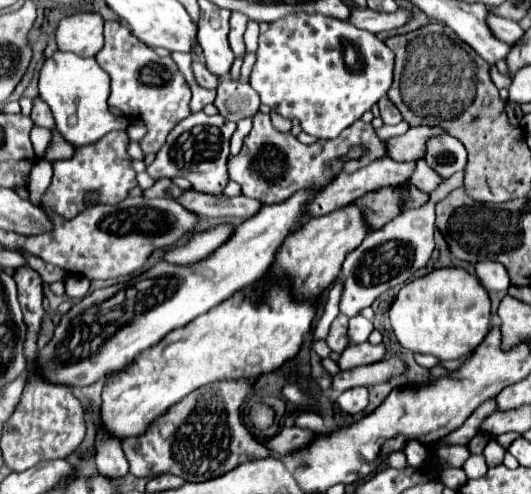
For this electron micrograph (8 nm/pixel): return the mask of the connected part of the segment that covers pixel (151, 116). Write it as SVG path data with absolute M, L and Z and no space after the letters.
M115 20L104 23L104 46L97 52L95 60L111 76L109 106L117 108L125 116L145 120L147 136L139 142L140 147L144 156L157 153L173 126L187 116L191 90L185 76L171 58L157 56L149 46L141 44L127 26Z

